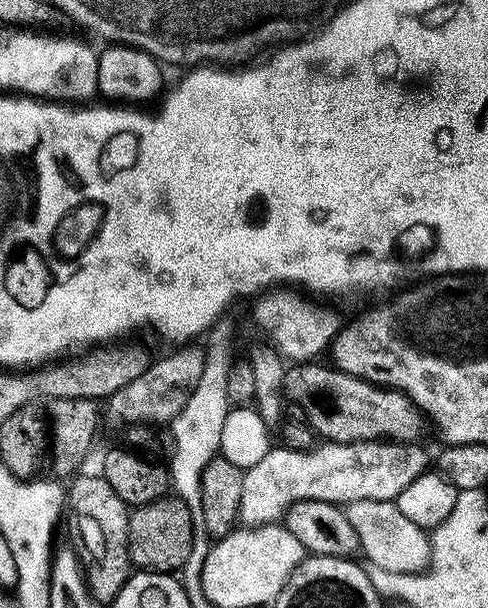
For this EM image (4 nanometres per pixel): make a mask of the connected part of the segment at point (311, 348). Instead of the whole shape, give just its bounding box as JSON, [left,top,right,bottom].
[257,289,338,364]

